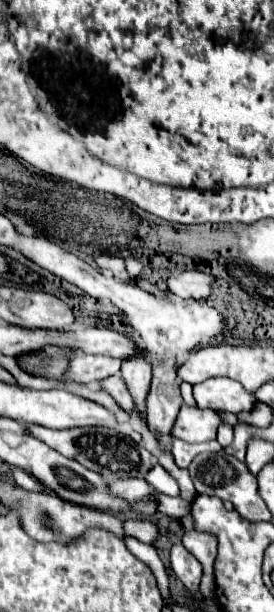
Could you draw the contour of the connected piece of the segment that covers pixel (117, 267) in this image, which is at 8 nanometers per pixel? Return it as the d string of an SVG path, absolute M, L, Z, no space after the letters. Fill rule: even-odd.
M101 253L95 255L94 260L98 264L102 274L113 275L114 278L121 280L122 282L128 283L130 281L123 258Z

